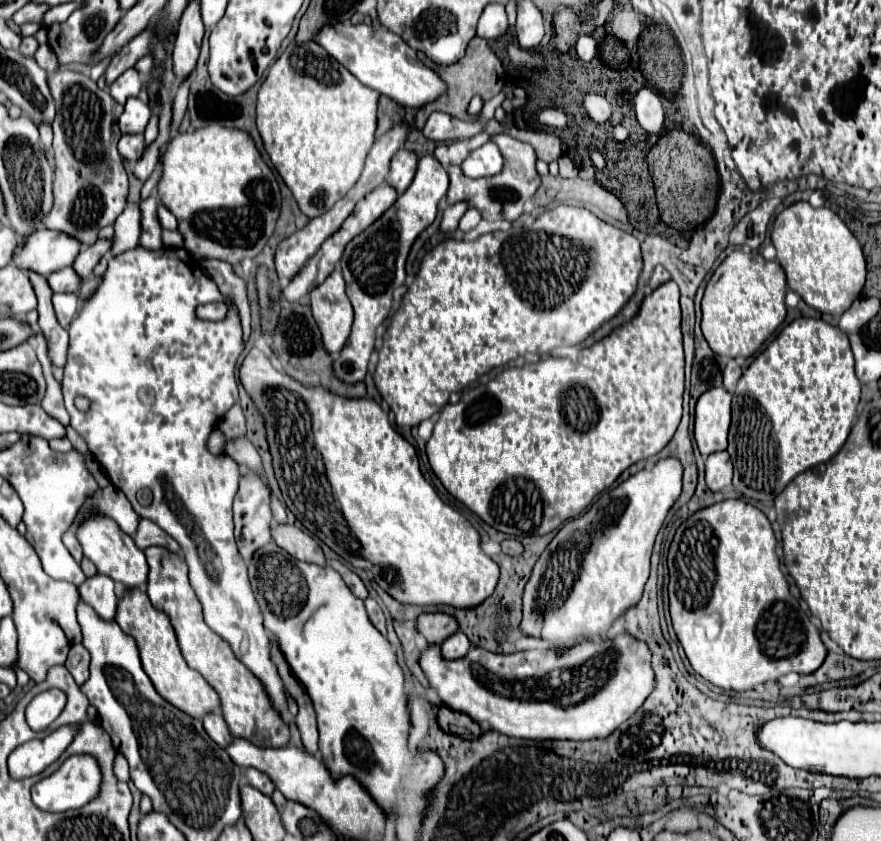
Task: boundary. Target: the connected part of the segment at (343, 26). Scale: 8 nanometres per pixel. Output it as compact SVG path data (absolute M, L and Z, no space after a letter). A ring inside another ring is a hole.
M338 22L324 26L314 38L332 58L336 58L344 68L348 68L364 86L390 96L402 106L424 106L444 94L446 84L438 78L434 70L424 66L416 52L398 36L388 30L374 30L368 24Z

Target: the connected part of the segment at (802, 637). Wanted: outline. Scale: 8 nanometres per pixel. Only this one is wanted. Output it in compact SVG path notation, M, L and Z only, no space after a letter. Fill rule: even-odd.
M722 500L708 508L694 512L686 522L682 522L674 534L668 550L668 570L670 570L670 616L676 638L680 640L692 668L710 684L722 690L752 690L756 684L768 680L778 680L788 672L810 674L826 658L826 648L820 640L818 630L800 614L798 600L792 598L786 578L780 572L780 562L776 556L776 538L772 526L764 512L742 500ZM712 612L720 614L722 626L718 636L706 636L706 628L700 626L702 616Z

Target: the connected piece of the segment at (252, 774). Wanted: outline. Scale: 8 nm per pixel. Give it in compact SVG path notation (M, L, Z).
M250 768L250 770L246 772L246 778L248 778L250 786L258 788L260 792L264 792L264 794L268 794L268 796L276 790L276 786L274 786L274 782L268 778L268 774L260 774L260 770L256 770L256 768Z

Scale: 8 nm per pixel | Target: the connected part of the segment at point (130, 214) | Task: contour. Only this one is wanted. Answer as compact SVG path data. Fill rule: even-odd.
M128 204L114 222L112 254L120 254L134 248L138 244L138 236L140 236L140 208L136 204Z

